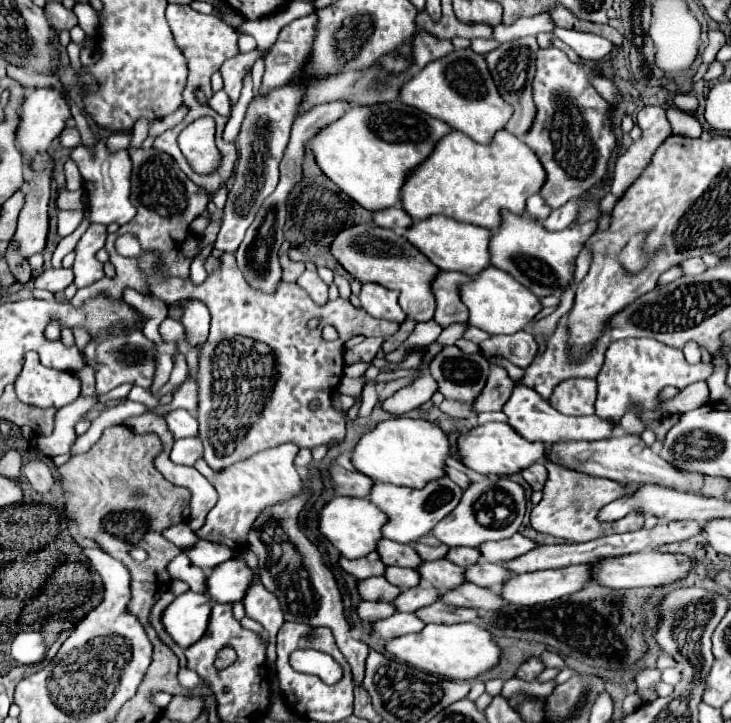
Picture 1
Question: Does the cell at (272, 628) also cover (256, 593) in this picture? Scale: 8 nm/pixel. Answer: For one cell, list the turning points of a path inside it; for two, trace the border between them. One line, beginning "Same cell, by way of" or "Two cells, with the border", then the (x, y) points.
Same cell, by way of (254, 607)

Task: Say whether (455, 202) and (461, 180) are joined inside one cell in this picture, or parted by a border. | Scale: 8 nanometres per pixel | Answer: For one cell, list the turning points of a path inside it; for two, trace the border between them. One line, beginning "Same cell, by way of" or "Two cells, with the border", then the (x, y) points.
Same cell, by way of (452, 182)

